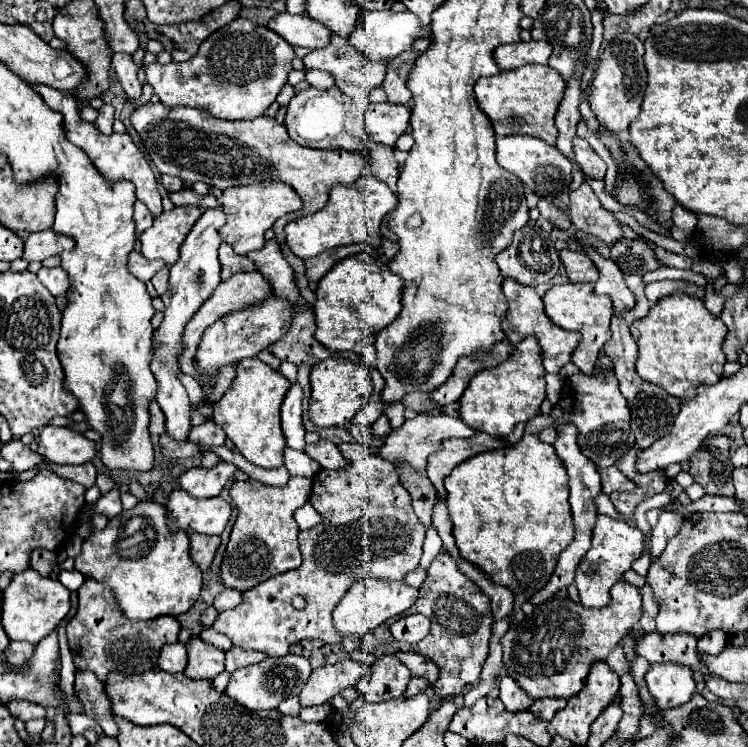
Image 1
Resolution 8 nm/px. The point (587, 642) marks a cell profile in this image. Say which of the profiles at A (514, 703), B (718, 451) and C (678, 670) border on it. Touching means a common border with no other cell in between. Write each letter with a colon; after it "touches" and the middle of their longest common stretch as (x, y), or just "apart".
A: touches (520, 686)
B: apart
C: apart

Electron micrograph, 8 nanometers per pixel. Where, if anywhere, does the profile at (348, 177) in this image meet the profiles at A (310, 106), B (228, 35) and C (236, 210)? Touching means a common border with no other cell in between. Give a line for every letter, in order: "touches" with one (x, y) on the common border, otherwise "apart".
A: touches (318, 148)
B: touches (210, 112)
C: touches (270, 180)

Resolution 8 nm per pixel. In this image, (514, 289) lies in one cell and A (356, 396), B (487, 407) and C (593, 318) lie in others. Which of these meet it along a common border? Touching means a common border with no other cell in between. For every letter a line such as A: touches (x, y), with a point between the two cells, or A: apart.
A: apart
B: touches (540, 347)
C: touches (561, 327)

